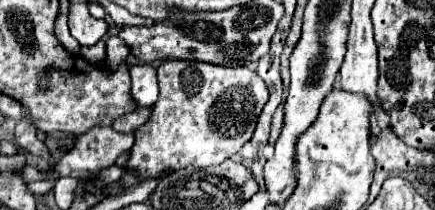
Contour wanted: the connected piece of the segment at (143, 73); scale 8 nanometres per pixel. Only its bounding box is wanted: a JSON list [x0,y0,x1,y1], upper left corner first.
[130,65,160,107]

